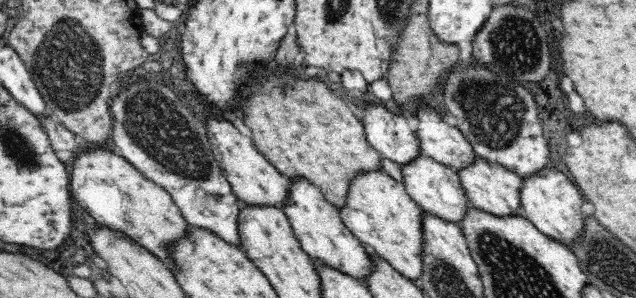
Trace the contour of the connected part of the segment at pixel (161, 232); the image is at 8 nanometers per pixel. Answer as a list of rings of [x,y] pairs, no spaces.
[[[105,147],[83,149],[72,163],[71,194],[83,216],[89,216],[94,224],[127,234],[167,266],[172,265],[168,248],[177,239],[187,237],[188,227],[188,222],[172,197],[161,186],[145,177],[125,157]]]

